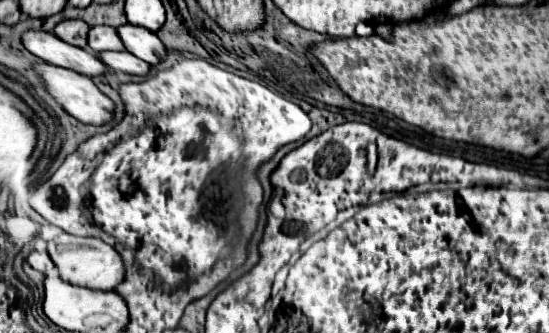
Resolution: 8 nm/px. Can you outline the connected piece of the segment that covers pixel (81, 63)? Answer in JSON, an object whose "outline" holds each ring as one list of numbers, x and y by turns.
{"outline":[[30,29,22,35,22,45,32,55,36,55,38,59,42,59,50,65,72,69,72,71,88,75,88,77,96,77,106,71,106,67,102,67,102,63,98,63,98,59,94,59,94,53,68,45,62,39,58,39,54,33]]}

